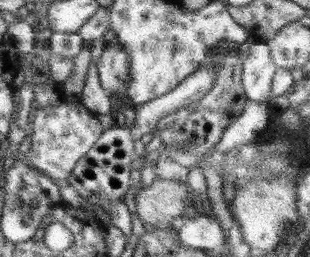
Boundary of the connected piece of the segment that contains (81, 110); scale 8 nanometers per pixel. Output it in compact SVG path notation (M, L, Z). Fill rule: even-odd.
M63 99L63 104L51 108L35 108L32 121L31 146L25 153L26 159L36 170L57 182L65 182L77 161L86 155L103 132L96 113L90 112L83 105L74 106L75 102Z

